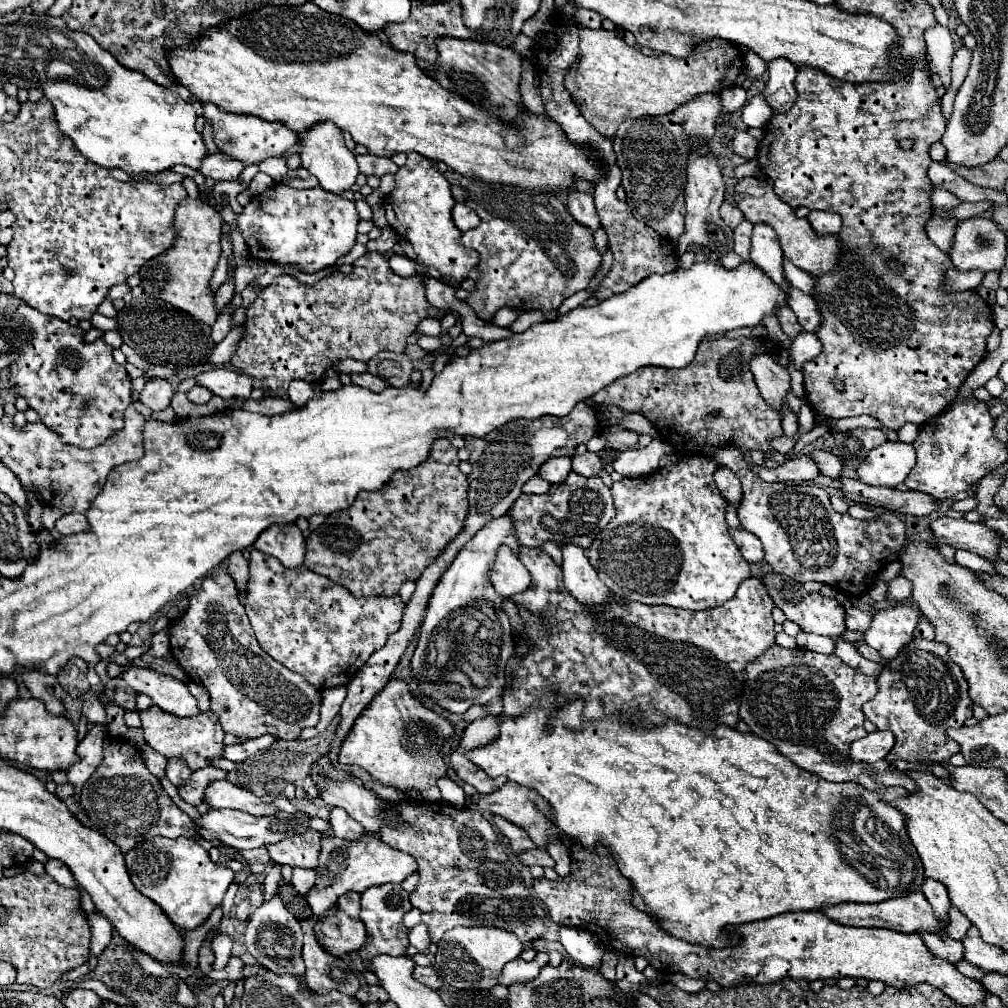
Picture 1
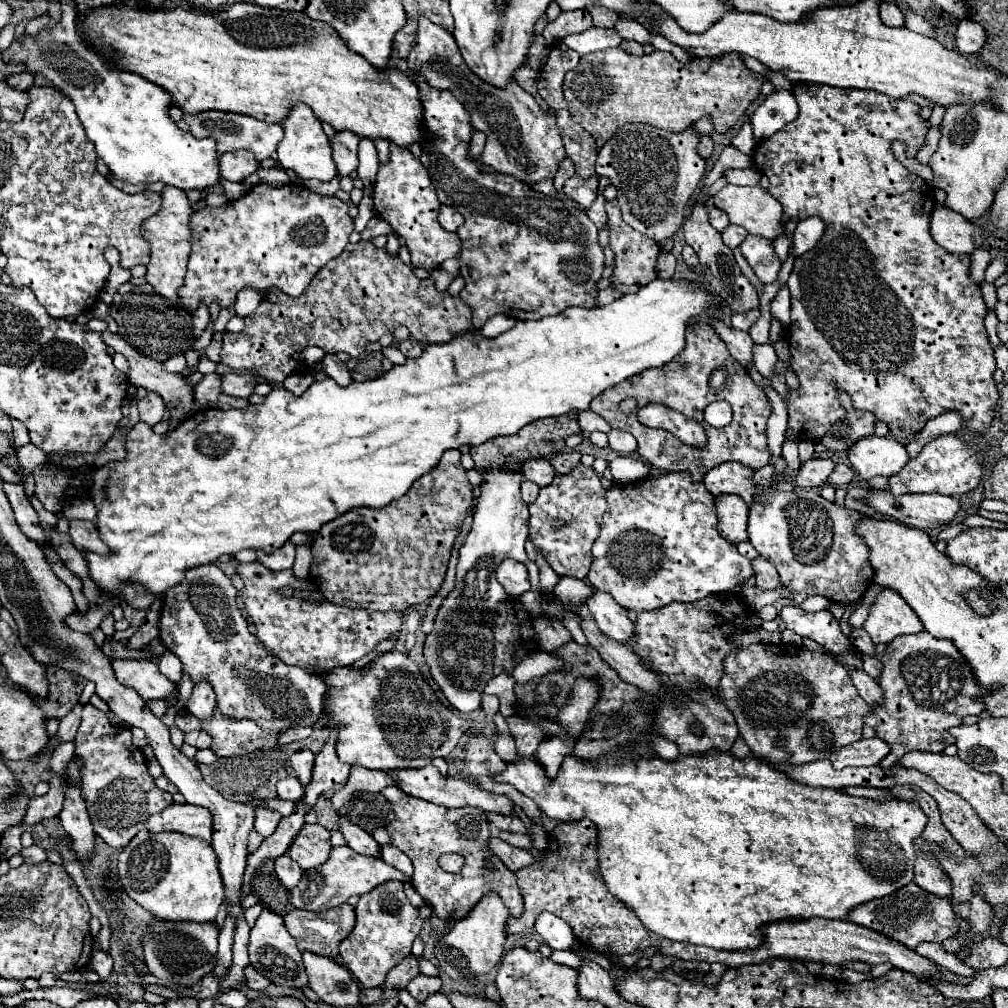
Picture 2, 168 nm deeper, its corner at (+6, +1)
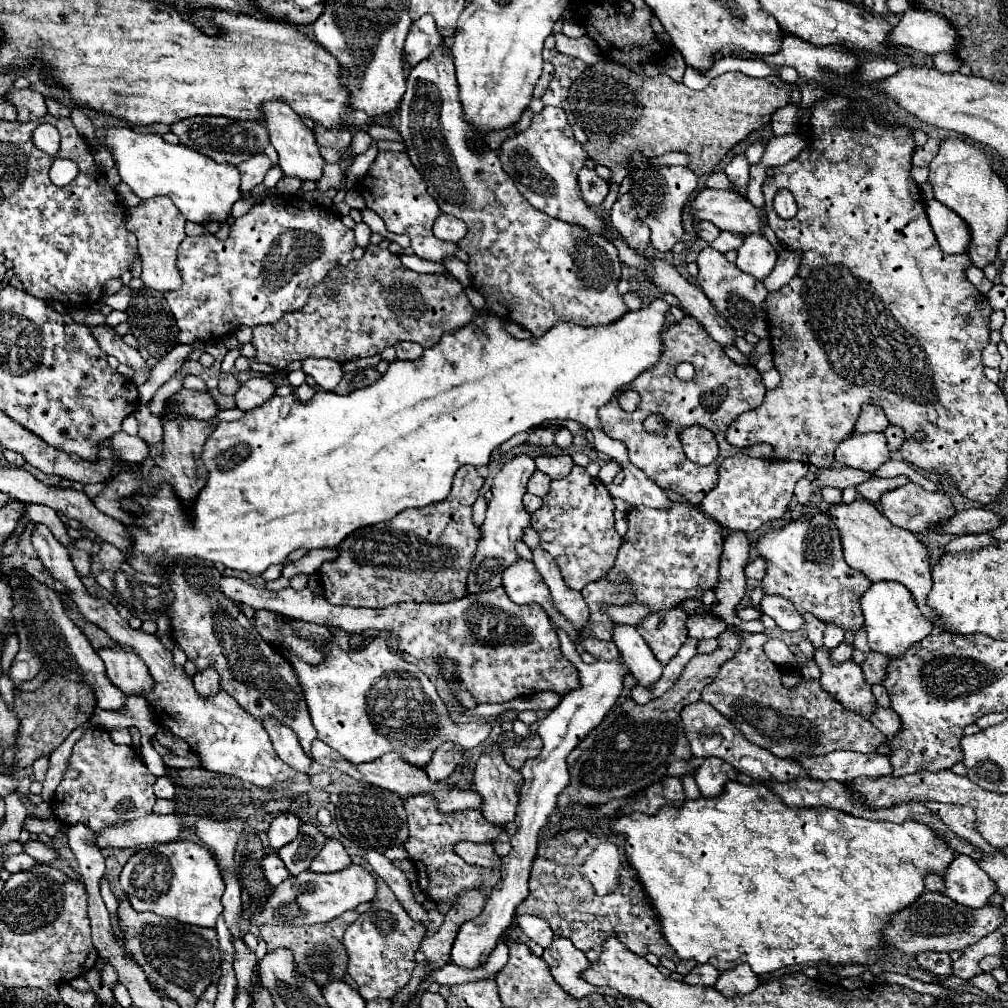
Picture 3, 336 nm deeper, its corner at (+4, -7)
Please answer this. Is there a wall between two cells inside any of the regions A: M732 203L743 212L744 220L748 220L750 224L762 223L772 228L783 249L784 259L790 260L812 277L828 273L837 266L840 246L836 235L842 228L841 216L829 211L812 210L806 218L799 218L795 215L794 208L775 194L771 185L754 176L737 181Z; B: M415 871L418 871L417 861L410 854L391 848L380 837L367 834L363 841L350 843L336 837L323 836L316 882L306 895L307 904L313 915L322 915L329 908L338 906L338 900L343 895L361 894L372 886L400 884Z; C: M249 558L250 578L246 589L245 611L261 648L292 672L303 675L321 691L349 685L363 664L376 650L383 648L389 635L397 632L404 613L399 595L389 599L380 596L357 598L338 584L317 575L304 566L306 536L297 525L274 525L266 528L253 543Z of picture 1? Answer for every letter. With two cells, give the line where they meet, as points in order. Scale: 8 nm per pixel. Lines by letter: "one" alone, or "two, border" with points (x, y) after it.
A: two, border (806, 218), (810, 227), (819, 235), (829, 234), (835, 236)
B: one
C: two, border (255, 549), (276, 557), (288, 568), (303, 565)

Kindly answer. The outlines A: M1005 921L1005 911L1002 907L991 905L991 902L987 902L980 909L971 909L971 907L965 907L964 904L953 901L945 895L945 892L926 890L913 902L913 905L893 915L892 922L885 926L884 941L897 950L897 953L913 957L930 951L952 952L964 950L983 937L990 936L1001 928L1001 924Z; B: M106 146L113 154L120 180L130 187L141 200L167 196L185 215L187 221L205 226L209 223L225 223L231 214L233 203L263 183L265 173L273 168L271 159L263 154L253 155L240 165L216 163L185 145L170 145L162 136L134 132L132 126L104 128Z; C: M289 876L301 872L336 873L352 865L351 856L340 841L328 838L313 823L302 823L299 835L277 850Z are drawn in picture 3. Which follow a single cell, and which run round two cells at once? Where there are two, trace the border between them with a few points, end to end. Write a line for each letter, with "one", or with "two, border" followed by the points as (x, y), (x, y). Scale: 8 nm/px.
A: one
B: two, border (236, 166), (239, 174), (239, 188), (242, 193)
C: two, border (327, 837), (320, 850), (309, 863), (309, 869)

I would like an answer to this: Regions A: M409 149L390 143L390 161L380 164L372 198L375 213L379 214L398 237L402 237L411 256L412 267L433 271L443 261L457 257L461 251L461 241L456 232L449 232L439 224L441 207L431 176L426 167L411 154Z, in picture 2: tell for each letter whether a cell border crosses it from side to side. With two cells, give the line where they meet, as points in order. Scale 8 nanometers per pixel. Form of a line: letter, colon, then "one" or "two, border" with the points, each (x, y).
A: one

